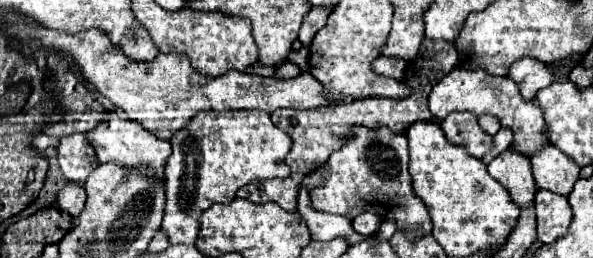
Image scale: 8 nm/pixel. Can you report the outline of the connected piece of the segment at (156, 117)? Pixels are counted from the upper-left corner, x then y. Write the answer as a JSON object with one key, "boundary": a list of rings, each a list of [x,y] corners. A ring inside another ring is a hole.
{"boundary":[[[36,26],[36,34],[44,48],[66,56],[76,64],[82,78],[98,90],[98,94],[110,98],[118,108],[122,108],[130,120],[140,122],[150,134],[160,140],[170,140],[178,130],[182,130],[188,120],[200,110],[266,110],[276,108],[316,108],[336,102],[336,98],[326,90],[322,82],[316,82],[310,72],[302,72],[290,80],[278,80],[272,76],[258,76],[246,72],[228,70],[222,76],[206,76],[192,70],[192,64],[178,54],[158,52],[152,62],[132,62],[116,44],[110,42],[106,32],[100,28],[80,30],[68,34],[64,30],[50,30],[46,26]]]}

